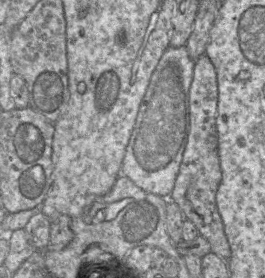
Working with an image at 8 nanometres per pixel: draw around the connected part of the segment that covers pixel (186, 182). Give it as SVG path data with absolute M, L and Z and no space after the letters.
M204 54L194 63L193 80L189 91L189 137L175 185L168 200L175 202L184 217L196 226L199 234L209 242L211 252L228 262L231 249L216 203L216 194L221 181L217 131L218 101L219 90L215 66Z

